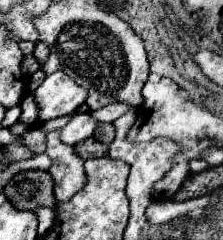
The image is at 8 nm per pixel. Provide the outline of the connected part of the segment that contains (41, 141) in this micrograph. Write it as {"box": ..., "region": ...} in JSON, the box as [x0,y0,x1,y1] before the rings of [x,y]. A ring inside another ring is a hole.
{"box":[23,127,45,157],"region":[[[33,127],[33,129],[29,129],[29,131],[23,135],[23,145],[25,145],[27,149],[31,149],[31,153],[33,153],[33,157],[35,157],[35,155],[39,155],[39,153],[45,151],[45,135],[39,131],[39,127]]]}

